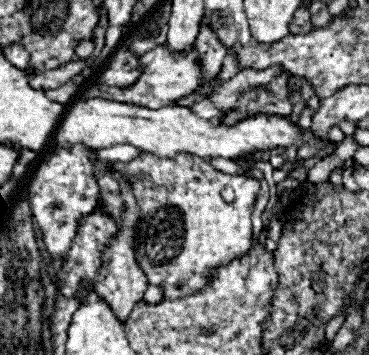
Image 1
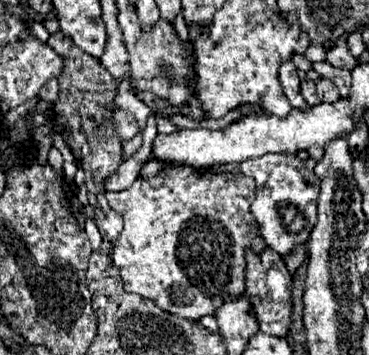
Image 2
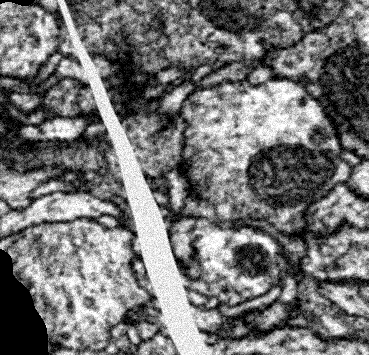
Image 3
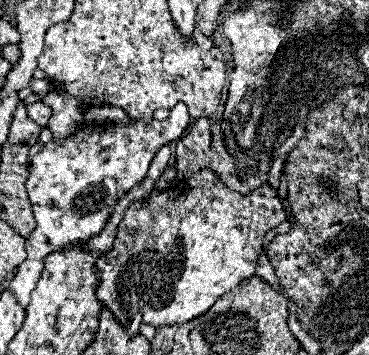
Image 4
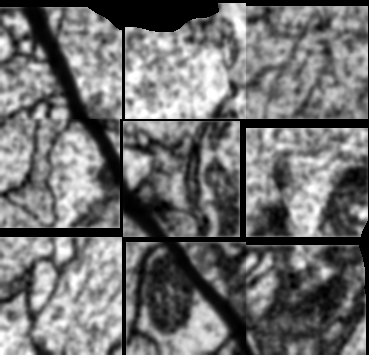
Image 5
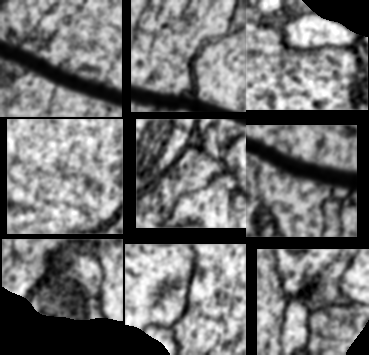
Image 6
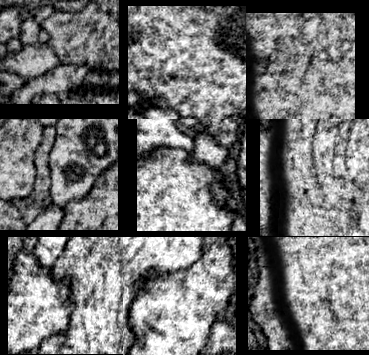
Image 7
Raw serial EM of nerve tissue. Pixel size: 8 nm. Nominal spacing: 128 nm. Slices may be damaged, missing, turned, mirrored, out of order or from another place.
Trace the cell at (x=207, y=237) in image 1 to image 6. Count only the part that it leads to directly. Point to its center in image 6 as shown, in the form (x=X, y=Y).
(x=148, y=281)

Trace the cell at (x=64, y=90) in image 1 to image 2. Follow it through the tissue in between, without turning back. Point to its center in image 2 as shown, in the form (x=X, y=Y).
(x=326, y=92)

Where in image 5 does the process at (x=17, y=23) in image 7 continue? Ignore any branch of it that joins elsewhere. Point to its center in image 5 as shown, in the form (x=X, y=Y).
(x=15, y=18)

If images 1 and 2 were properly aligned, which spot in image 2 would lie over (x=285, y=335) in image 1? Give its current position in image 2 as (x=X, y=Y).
(x=83, y=334)

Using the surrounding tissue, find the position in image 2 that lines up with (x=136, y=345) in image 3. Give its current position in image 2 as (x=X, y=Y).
(x=325, y=83)

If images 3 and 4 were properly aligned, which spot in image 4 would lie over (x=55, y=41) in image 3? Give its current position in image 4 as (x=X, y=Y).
(x=358, y=83)

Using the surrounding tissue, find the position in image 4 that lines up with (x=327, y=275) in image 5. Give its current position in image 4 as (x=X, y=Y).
(x=356, y=262)

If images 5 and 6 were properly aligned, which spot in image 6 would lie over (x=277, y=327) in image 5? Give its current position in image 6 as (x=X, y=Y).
(x=43, y=194)

